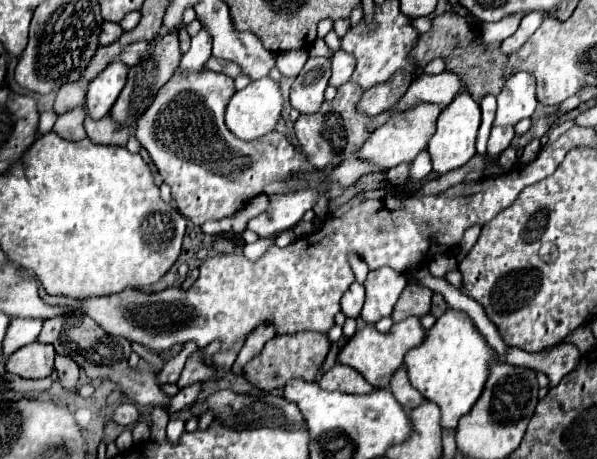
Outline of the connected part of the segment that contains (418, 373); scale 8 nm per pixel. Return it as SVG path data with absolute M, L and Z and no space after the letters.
M448 308L426 332L426 340L418 348L412 348L404 358L412 386L426 400L440 406L442 428L446 430L454 430L458 420L472 410L482 394L482 388L486 386L490 366L494 362L500 362L500 354L486 342L474 320L466 312L452 308Z

